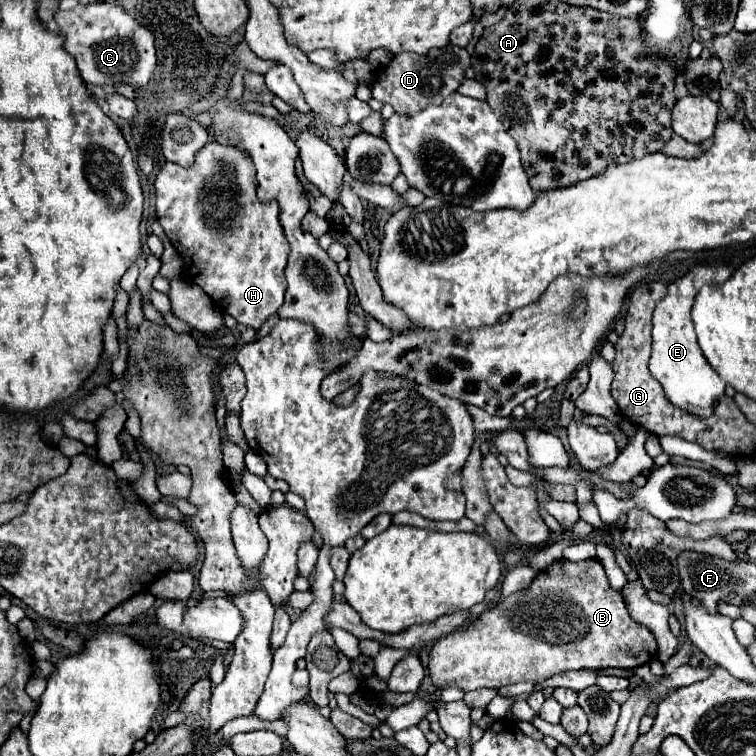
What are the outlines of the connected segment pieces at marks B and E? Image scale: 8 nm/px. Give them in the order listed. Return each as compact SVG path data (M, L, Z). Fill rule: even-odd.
M594 558L584 562L558 560L536 576L530 588L510 594L502 604L484 610L480 618L468 626L454 630L438 638L428 656L428 672L436 688L456 684L460 690L470 692L478 688L502 688L516 682L534 682L568 672L568 670L602 670L602 668L624 668L632 670L652 660L656 654L656 638L652 632L636 624L624 604L620 590L612 590L602 564Z
M696 264L686 276L678 278L668 286L666 296L656 304L654 316L652 316L652 356L648 362L650 374L662 384L666 398L686 410L688 414L694 414L698 418L708 418L708 414L714 412L718 398L724 394L726 384L722 378L714 372L714 368L706 362L702 356L702 350L698 346L690 310L694 304L694 298L698 290L706 284L718 286L730 278L732 268L730 266L712 266L712 264Z

